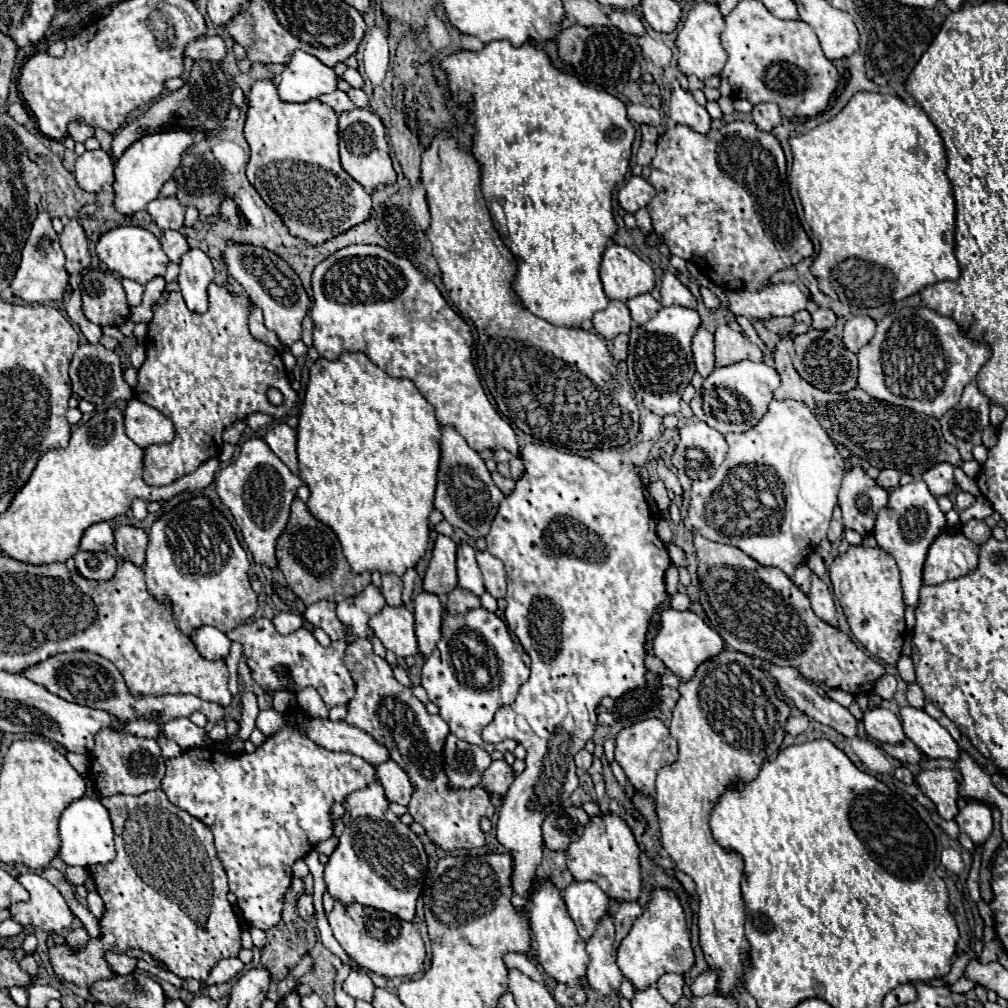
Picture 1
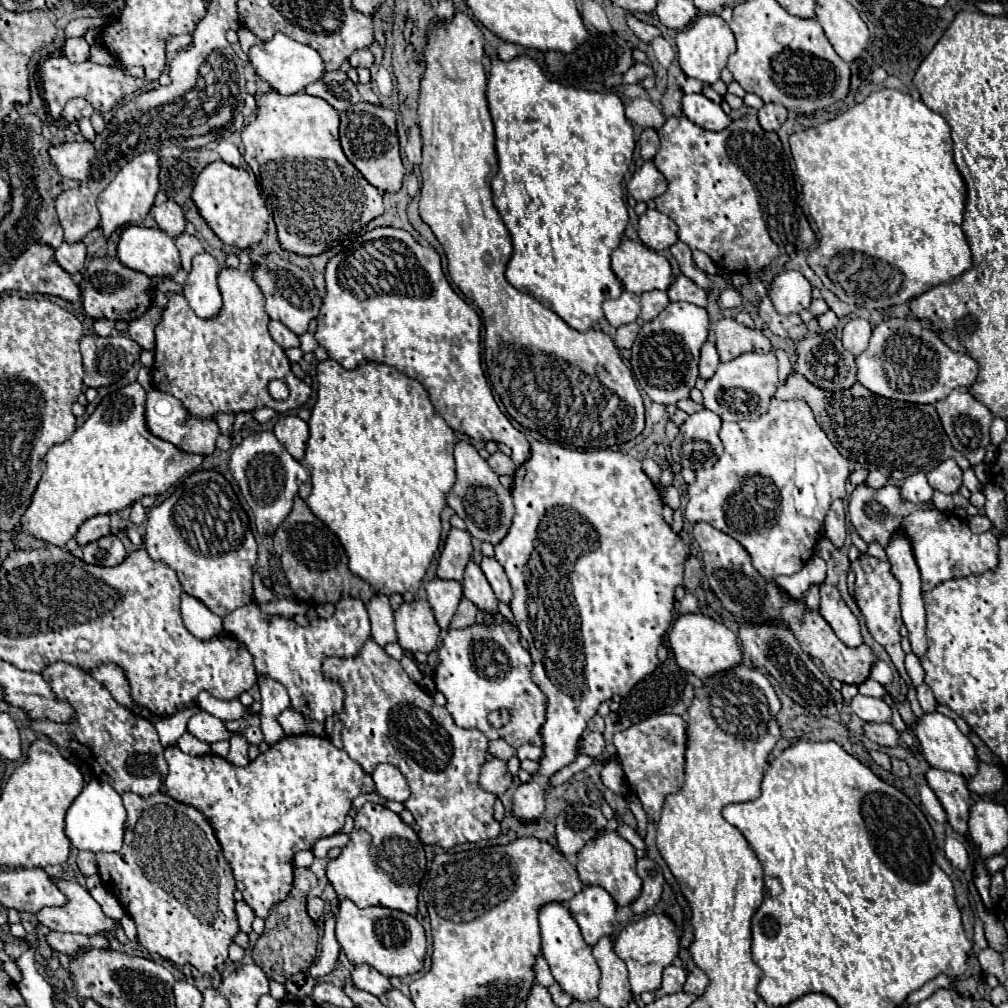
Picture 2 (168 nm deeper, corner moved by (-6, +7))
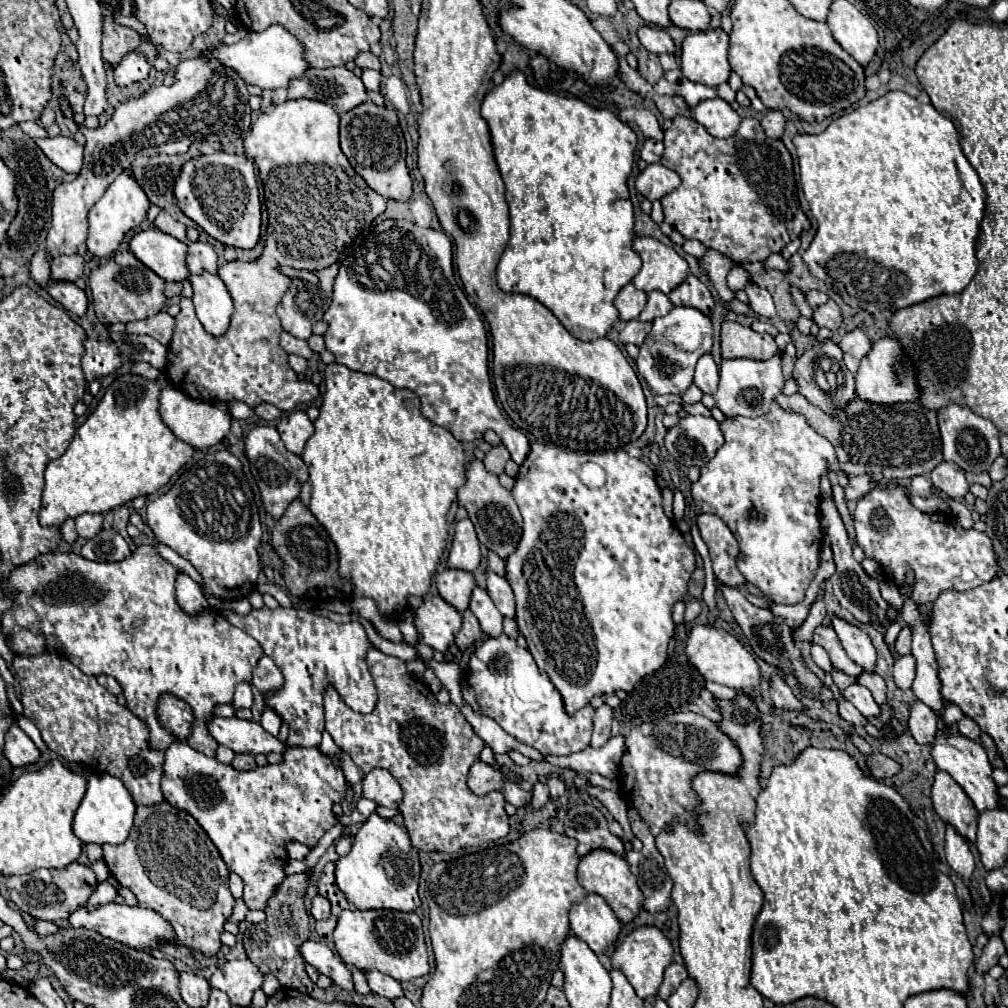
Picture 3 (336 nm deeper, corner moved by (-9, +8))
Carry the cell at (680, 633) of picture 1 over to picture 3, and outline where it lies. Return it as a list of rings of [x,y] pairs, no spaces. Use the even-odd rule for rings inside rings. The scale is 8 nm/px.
[[[694,626],[686,640],[686,656],[698,668],[698,672],[716,684],[730,688],[758,688],[760,686],[760,668],[754,656],[726,630],[714,626]]]

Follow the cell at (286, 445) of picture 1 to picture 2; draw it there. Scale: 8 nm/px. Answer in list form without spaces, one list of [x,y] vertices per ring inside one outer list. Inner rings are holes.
[[[283,415],[283,417],[277,419],[273,433],[279,439],[279,443],[297,461],[303,461],[305,445],[307,445],[307,439],[309,439],[309,429],[307,429],[307,423],[303,419],[299,419],[297,415]]]

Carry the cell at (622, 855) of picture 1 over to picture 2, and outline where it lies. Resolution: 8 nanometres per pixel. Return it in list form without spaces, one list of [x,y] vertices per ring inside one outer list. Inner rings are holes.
[[[603,831],[595,839],[587,841],[577,853],[577,873],[585,885],[601,885],[609,891],[617,905],[631,905],[641,893],[641,877],[637,875],[635,847],[625,841],[617,831]]]

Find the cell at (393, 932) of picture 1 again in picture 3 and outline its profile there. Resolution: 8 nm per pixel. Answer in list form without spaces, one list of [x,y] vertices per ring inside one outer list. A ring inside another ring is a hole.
[[[356,908],[344,910],[340,914],[336,930],[334,930],[334,946],[336,946],[336,952],[340,954],[340,958],[344,960],[344,964],[348,964],[348,966],[352,964],[358,970],[374,970],[376,968],[382,974],[388,974],[398,982],[426,976],[430,970],[422,922],[414,912],[396,912],[396,910],[364,910],[362,912]]]

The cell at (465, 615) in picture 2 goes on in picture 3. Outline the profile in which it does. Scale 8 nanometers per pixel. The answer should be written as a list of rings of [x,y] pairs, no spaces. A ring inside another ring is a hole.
[[[466,610],[464,612],[464,624],[462,624],[462,630],[456,634],[456,646],[460,648],[460,652],[468,652],[476,642],[482,640],[482,630],[480,630],[480,624],[476,620],[476,616]]]

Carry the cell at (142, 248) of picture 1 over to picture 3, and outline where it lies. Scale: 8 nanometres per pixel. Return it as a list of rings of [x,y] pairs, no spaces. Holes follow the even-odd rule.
[[[150,228],[138,232],[130,240],[130,250],[166,282],[184,282],[188,278],[186,250],[188,246],[170,234]]]

